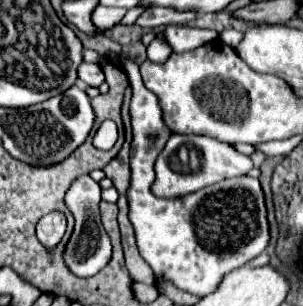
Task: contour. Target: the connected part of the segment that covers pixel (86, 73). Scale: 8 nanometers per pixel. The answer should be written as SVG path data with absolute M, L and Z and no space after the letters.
M82 63L78 67L78 77L80 81L84 81L90 87L100 87L104 83L104 73L100 65L92 65L92 63Z

